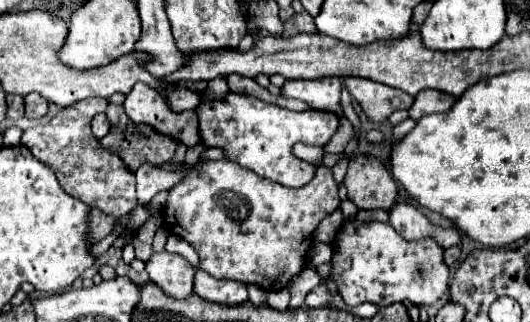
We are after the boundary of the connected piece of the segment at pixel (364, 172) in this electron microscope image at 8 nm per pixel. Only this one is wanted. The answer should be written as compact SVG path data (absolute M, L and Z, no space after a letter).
M367 155L365 159L349 161L345 175L347 197L359 209L385 209L389 211L397 203L397 183L387 167Z

